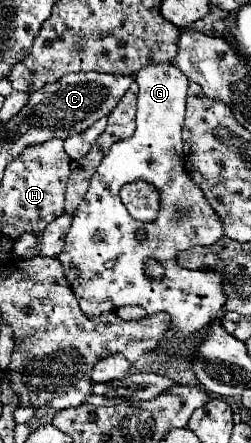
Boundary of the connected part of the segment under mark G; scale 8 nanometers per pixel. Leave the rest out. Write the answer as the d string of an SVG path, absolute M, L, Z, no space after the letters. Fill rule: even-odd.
M155 63L151 67L143 67L135 75L135 83L139 85L139 95L137 95L137 129L133 137L123 139L113 143L109 153L103 157L101 165L97 167L91 185L85 193L83 203L73 211L73 221L71 229L65 235L65 247L57 255L65 279L73 293L79 299L87 301L111 301L115 307L123 305L139 305L147 313L169 313L171 315L171 339L159 345L157 351L147 353L145 359L149 363L155 363L159 359L171 361L171 355L167 353L171 347L181 345L185 337L189 337L195 331L201 331L209 325L209 321L217 315L217 311L223 309L225 305L225 291L221 287L223 283L223 273L217 269L185 269L177 265L175 257L181 249L189 249L191 245L211 245L217 243L223 237L223 223L217 219L217 213L209 207L209 201L205 199L203 191L191 181L191 177L183 169L183 141L181 141L181 127L185 119L185 97L187 97L187 79L185 75L171 63ZM137 179L143 179L145 183L151 183L159 191L161 199L161 209L155 221L151 223L141 223L133 217L129 217L125 205L119 199L119 189L121 183L133 183ZM137 229L147 231L145 241L135 241L133 233ZM153 257L165 267L165 277L161 281L151 281L143 275L143 263ZM109 259L115 259L113 269L105 269L105 263Z

